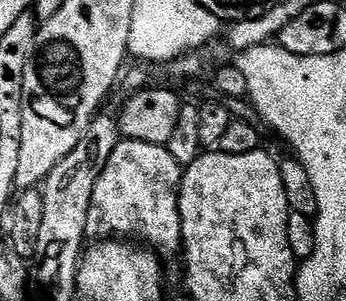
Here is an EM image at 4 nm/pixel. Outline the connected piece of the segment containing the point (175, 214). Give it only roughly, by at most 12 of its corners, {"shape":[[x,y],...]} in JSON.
{"shape":[[120,139],[86,219],[97,242],[182,249],[181,162]]}

